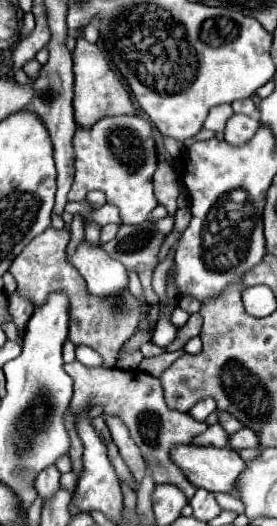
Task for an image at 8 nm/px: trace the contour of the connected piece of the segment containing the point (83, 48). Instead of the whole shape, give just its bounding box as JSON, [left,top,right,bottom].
[72,37,136,127]

